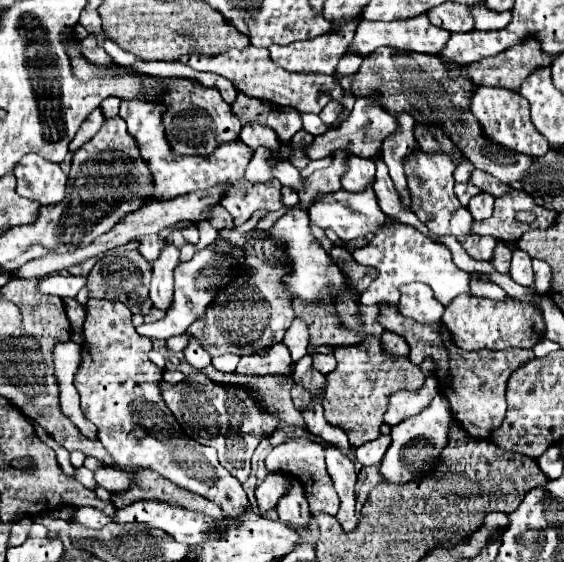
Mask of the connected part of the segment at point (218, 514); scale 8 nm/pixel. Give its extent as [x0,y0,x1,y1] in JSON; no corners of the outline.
[112,468,224,522]

